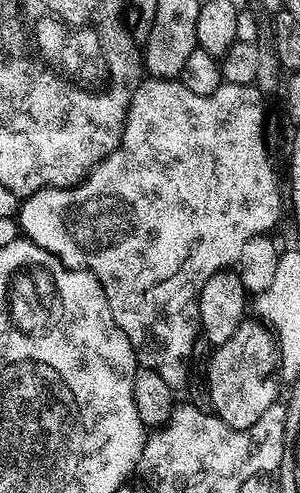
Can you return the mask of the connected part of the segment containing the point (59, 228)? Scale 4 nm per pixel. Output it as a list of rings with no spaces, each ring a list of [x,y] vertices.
[[[150,77],[138,82],[136,91],[130,100],[130,110],[126,112],[126,126],[122,132],[122,141],[100,162],[79,185],[69,189],[41,189],[25,198],[16,213],[17,228],[25,240],[36,243],[41,249],[47,249],[58,258],[67,269],[85,269],[100,283],[112,311],[112,319],[128,335],[138,356],[138,364],[144,369],[154,369],[164,383],[176,391],[187,384],[186,360],[194,349],[194,340],[199,340],[198,292],[202,285],[212,279],[214,273],[222,269],[237,266],[240,250],[244,243],[253,237],[261,237],[271,232],[270,228],[282,217],[284,209],[284,189],[278,186],[278,173],[274,170],[274,161],[270,158],[270,149],[266,146],[266,105],[262,102],[263,90],[254,85],[221,84],[208,95],[193,94],[178,79],[162,81],[159,77]]]

